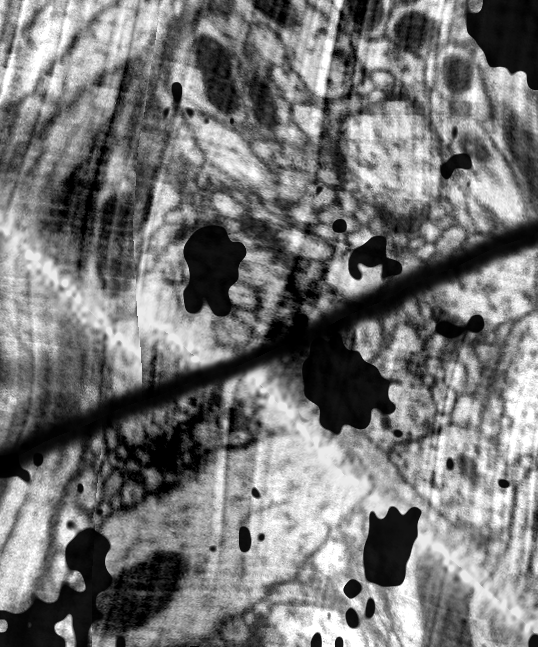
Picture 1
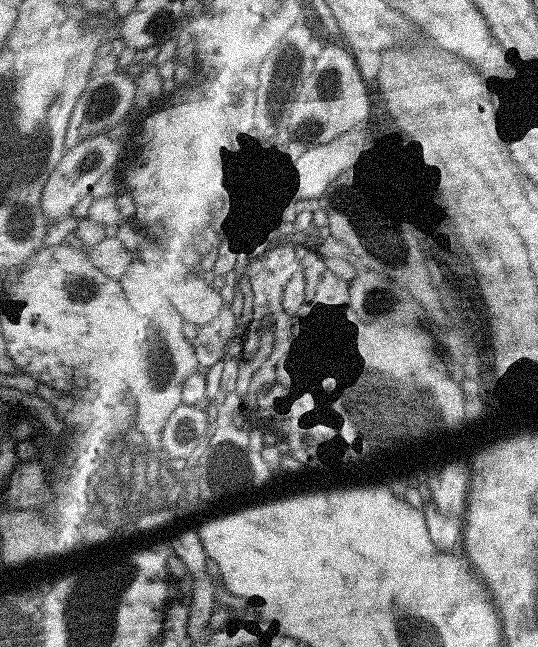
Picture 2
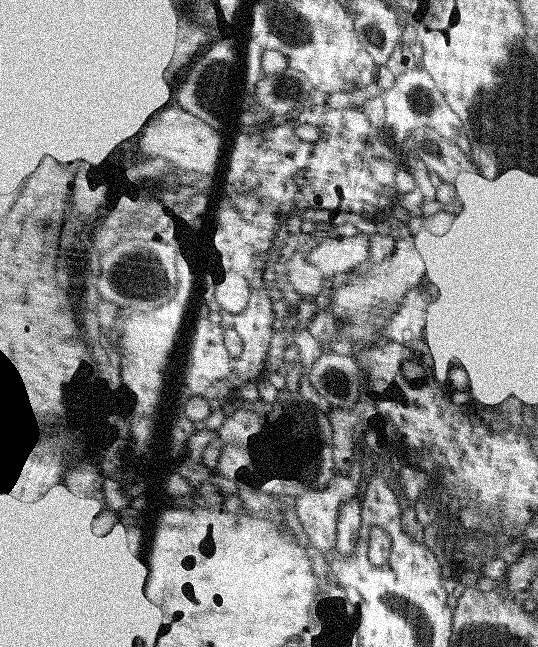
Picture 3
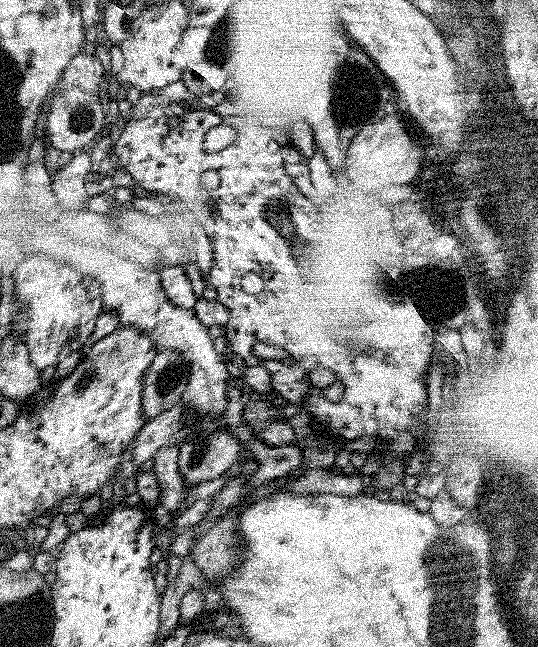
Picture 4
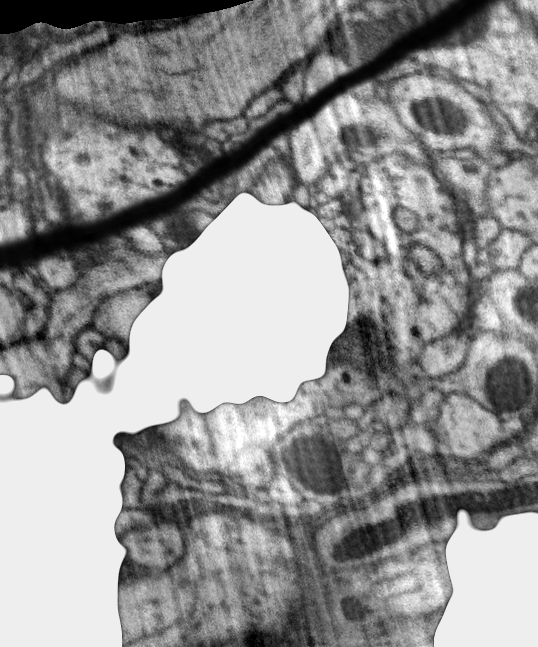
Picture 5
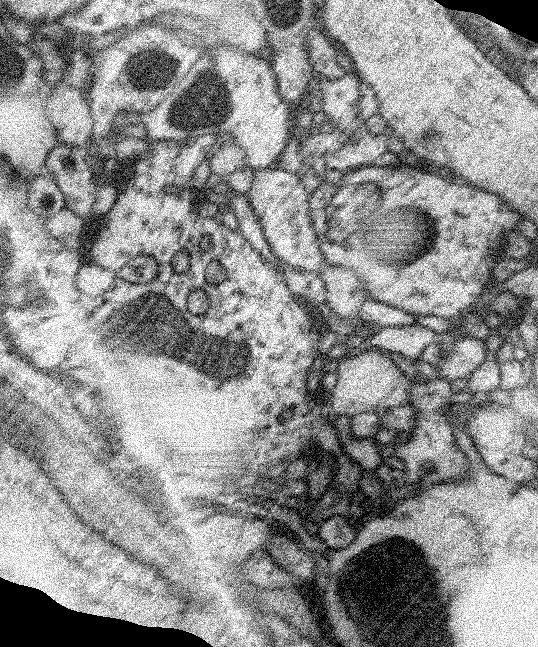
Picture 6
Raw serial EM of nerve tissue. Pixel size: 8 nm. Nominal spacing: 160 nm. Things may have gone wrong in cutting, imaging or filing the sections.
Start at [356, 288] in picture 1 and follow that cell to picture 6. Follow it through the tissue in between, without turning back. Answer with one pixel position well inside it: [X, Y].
[226, 89]

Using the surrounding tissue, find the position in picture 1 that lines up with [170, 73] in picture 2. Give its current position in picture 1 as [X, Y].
[390, 82]

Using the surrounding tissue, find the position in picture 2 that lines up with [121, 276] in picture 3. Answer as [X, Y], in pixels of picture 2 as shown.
[417, 302]

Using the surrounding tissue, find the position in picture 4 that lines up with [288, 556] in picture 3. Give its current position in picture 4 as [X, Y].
[215, 520]

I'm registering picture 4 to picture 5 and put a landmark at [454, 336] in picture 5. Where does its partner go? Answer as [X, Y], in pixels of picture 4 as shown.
[308, 148]

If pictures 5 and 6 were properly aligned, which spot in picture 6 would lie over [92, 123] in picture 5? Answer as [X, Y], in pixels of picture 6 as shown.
[511, 171]

